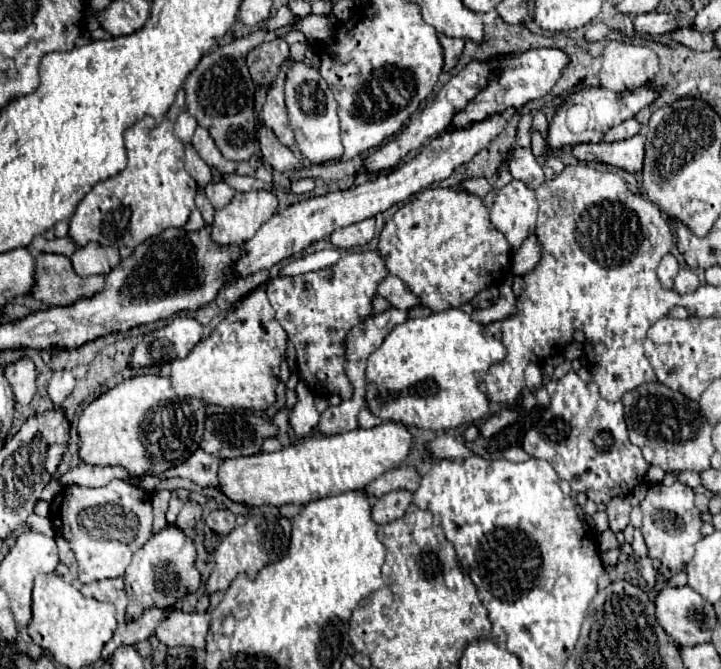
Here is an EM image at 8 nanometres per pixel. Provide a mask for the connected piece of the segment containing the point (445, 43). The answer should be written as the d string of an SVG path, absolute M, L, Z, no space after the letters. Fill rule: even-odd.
M439 34L439 44L441 44L443 56L445 56L443 70L449 72L449 70L457 64L457 60L459 60L459 56L461 56L461 52L463 52L465 40L457 40L457 38L449 38L449 36L445 36L445 34Z

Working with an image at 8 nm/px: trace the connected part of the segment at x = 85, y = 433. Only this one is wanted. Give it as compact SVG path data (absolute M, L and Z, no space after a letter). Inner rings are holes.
M135 376L135 378L123 380L121 384L107 390L97 400L93 400L89 406L85 406L77 426L77 432L81 438L79 456L81 456L81 462L85 464L125 466L131 476L161 474L167 468L175 468L177 464L183 464L199 448L201 436L203 436L203 422L205 422L205 402L199 398L179 396L171 386L169 376Z

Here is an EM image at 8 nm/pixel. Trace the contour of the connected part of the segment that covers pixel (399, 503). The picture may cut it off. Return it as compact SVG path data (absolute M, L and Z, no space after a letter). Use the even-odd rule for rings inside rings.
M395 490L375 500L371 508L371 518L375 524L385 524L401 518L411 504L411 492L409 490Z

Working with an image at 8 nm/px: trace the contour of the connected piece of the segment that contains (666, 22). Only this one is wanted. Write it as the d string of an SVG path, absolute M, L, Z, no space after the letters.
M647 12L647 14L639 14L633 18L633 28L639 34L649 34L649 36L657 36L657 34L669 34L677 28L677 18L671 14L659 14L659 12Z

